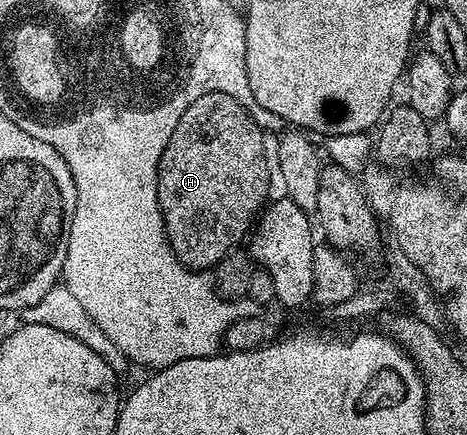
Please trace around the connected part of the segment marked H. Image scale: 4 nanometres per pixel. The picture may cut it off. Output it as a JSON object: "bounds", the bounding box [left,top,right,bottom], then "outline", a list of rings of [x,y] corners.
{"bounds":[158,93,272,270],"outline":[[[204,93],[180,115],[180,123],[176,123],[176,131],[172,131],[172,139],[168,139],[158,164],[158,206],[172,251],[187,269],[213,270],[224,255],[247,240],[271,196],[272,161],[268,149],[266,153],[266,137],[252,115],[232,95]]]}

